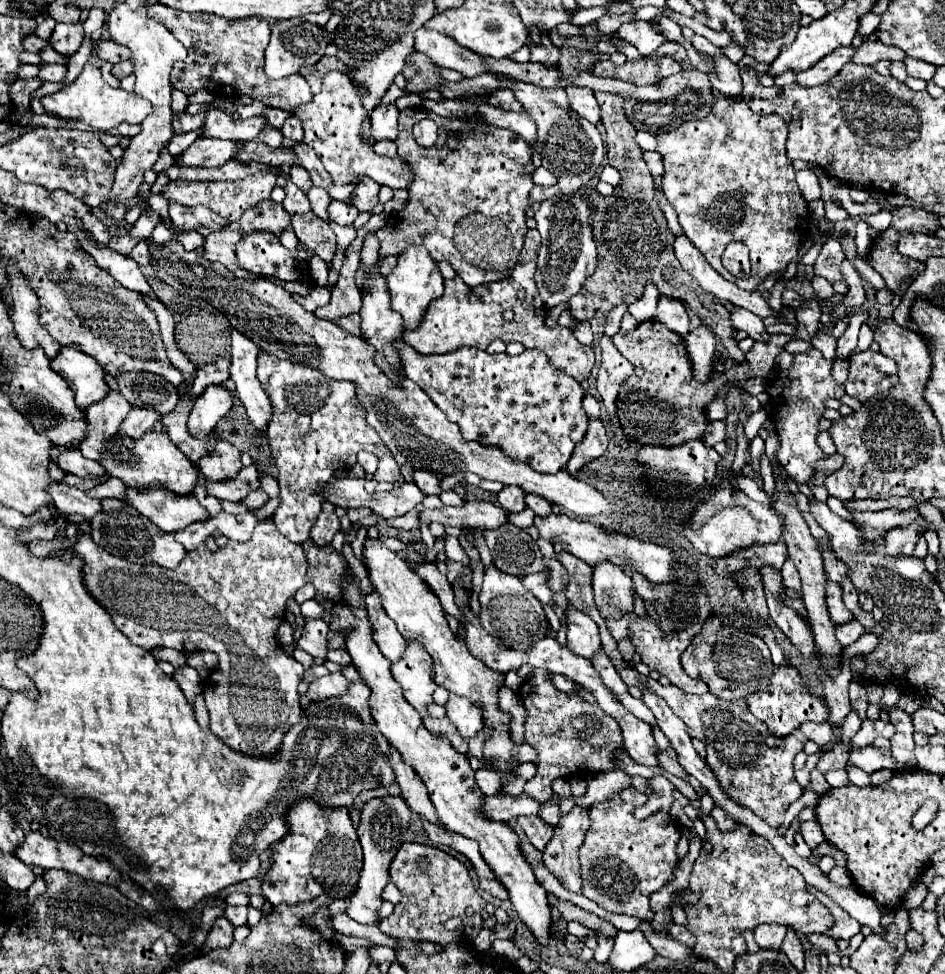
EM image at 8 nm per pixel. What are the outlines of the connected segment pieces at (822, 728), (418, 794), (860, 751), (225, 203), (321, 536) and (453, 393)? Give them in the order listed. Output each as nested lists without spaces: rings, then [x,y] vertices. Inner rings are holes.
[[[805,722],[799,730],[801,730],[809,740],[813,740],[813,742],[819,744],[819,746],[823,746],[823,744],[827,744],[827,742],[833,740],[833,728],[831,728],[829,722],[825,722],[825,724]]]
[[[391,746],[389,750],[389,760],[391,760],[391,768],[395,770],[395,776],[397,776],[397,782],[401,786],[401,796],[405,798],[405,802],[409,804],[409,808],[421,818],[421,820],[427,820],[431,824],[437,824],[441,826],[441,822],[437,820],[435,816],[435,808],[427,796],[427,790],[423,788],[423,782],[419,780],[417,772],[405,764],[399,756],[399,752]]]
[[[873,744],[867,746],[867,748],[853,748],[851,754],[849,754],[849,764],[859,766],[867,774],[873,774],[875,770],[883,770],[883,768],[889,768],[893,772],[903,768],[903,764],[899,764],[891,756],[891,752],[883,752],[883,750],[875,748]]]
[[[261,170],[261,172],[255,172],[255,174],[247,176],[241,182],[185,182],[185,180],[175,180],[173,182],[171,180],[165,186],[163,196],[167,200],[175,200],[175,202],[185,204],[185,206],[197,206],[197,204],[209,206],[215,214],[235,222],[243,216],[245,210],[257,206],[261,200],[267,200],[273,186],[275,186],[275,176],[269,170]]]
[[[321,512],[319,518],[317,518],[317,522],[315,522],[313,528],[311,528],[311,536],[309,536],[309,538],[313,540],[315,546],[323,548],[323,546],[331,544],[333,536],[335,536],[339,530],[341,530],[341,524],[339,524],[337,514],[335,514],[335,512],[331,512],[331,514]]]
[[[401,338],[395,342],[395,348],[399,348],[403,374],[409,376],[437,404],[437,408],[459,426],[465,440],[475,440],[483,446],[499,446],[507,456],[529,464],[537,472],[555,474],[563,470],[573,454],[573,448],[587,432],[587,414],[581,406],[581,384],[565,372],[555,370],[547,362],[547,356],[539,350],[525,350],[519,356],[491,356],[485,350],[467,346],[443,356],[423,356],[407,346]]]

